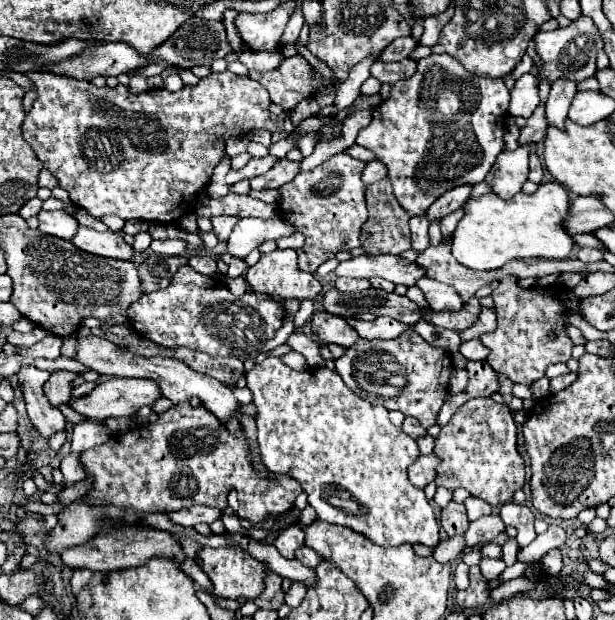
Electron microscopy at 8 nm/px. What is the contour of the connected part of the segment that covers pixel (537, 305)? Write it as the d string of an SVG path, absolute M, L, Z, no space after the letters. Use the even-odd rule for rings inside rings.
M508 276L492 292L492 300L496 304L498 328L490 334L482 334L480 342L490 348L486 362L496 372L506 374L512 382L532 384L534 380L544 376L544 372L550 364L570 360L574 342L564 332L566 320L562 314L566 312L566 308L560 302L554 288L550 288L550 290L538 290L538 288L520 290L516 286L516 278ZM550 332L556 332L554 340L548 336Z

